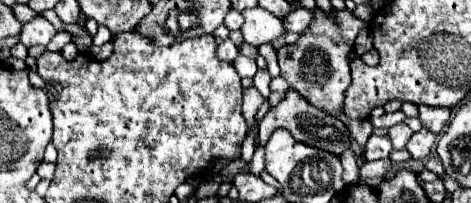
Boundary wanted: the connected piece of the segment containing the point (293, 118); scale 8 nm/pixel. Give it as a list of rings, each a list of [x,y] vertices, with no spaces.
[[[291,90],[287,92],[287,98],[277,104],[275,108],[271,108],[265,118],[259,122],[259,138],[261,138],[261,146],[257,150],[263,150],[265,142],[269,140],[269,136],[277,130],[277,128],[285,128],[289,130],[299,142],[307,144],[307,146],[313,146],[313,148],[319,148],[319,150],[325,150],[325,152],[331,152],[335,156],[341,156],[347,148],[351,148],[351,132],[349,128],[341,122],[341,120],[335,120],[333,116],[329,114],[323,114],[323,110],[311,106],[307,100],[303,100],[299,96],[299,92]]]

